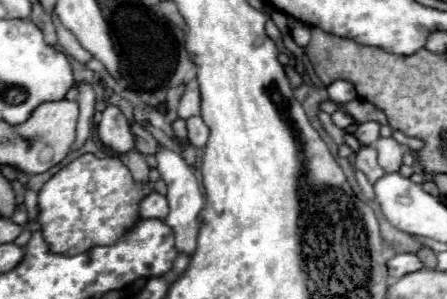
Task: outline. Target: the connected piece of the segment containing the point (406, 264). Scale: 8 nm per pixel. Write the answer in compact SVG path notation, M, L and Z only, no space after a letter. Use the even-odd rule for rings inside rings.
M396 254L386 262L386 266L388 266L388 274L392 278L400 278L404 274L422 270L422 262L418 260L416 254Z

